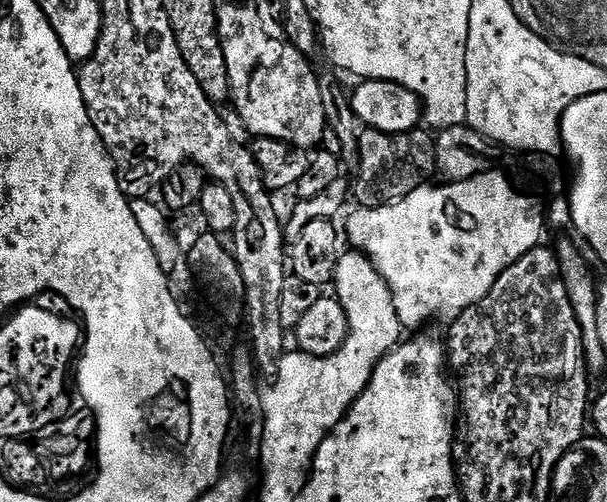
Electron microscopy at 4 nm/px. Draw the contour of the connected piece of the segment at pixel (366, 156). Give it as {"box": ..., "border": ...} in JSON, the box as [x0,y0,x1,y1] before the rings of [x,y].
{"box":[352,128,435,209],"border":[[[363,128],[358,135],[358,178],[352,181],[352,197],[363,209],[375,209],[381,205],[393,205],[401,197],[407,197],[413,189],[425,185],[435,176],[435,138],[425,128],[410,133],[385,133]]]}

